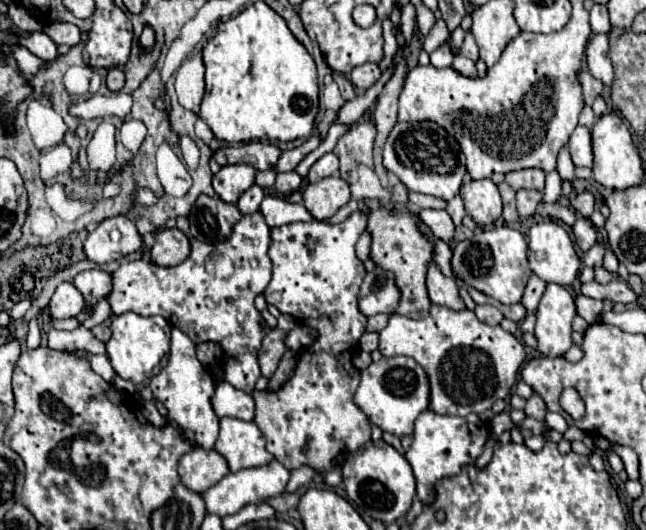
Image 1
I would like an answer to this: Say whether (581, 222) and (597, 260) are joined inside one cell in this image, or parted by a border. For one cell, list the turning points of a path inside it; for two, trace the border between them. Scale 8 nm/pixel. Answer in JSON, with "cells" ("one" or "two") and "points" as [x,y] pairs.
{"cells":"two","points":[[581,254],[587,252],[589,248],[592,248],[596,243],[600,241]]}

